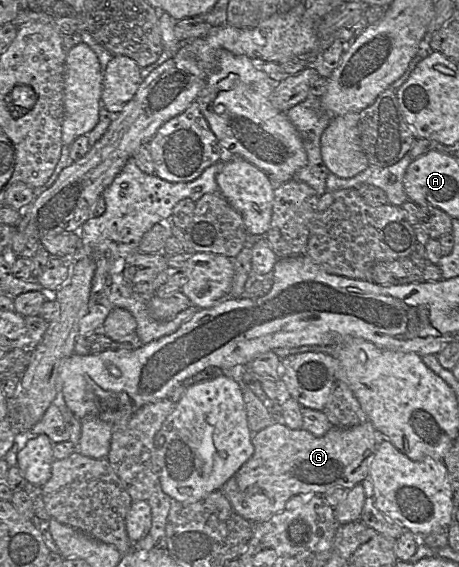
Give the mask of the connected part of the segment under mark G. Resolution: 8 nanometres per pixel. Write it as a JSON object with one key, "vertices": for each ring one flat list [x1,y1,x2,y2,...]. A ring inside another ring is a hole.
{"vertices":[[368,420,354,427,332,427,322,437,316,437,305,429,291,429,284,422,274,422,253,433,252,444,252,457,221,487,233,510,252,523,263,522,281,512,294,496,321,496,338,487,349,490,361,485,368,478,376,448,375,428]]}

